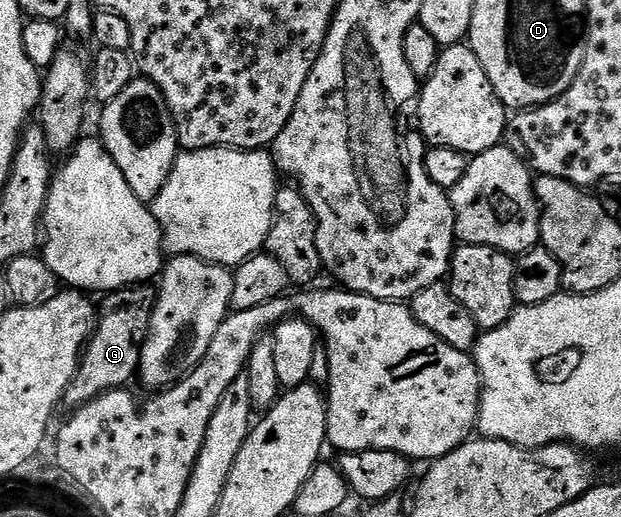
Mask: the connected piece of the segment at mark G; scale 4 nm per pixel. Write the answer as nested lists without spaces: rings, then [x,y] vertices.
[[[140,284],[138,286],[126,286],[124,290],[112,290],[107,302],[107,307],[102,307],[95,323],[95,330],[83,351],[83,357],[79,360],[79,367],[69,384],[67,391],[63,393],[62,405],[64,407],[78,408],[91,402],[94,398],[107,394],[111,390],[121,390],[128,385],[130,378],[134,379],[139,373],[139,361],[143,345],[147,339],[147,333],[151,327],[151,317],[155,311],[155,299],[157,290],[154,285]]]

